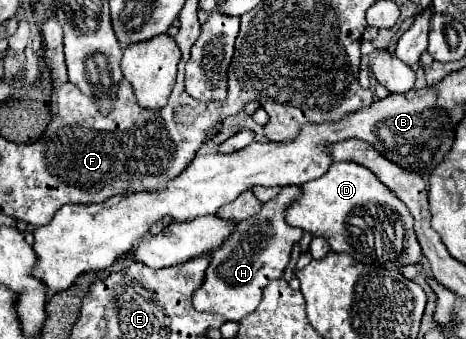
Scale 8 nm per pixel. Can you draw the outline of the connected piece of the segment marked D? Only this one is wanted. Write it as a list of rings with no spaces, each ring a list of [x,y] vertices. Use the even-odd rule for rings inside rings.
[[[348,161],[332,163],[320,179],[308,181],[302,189],[302,199],[288,207],[286,219],[290,225],[310,231],[314,237],[328,239],[332,251],[348,253],[356,261],[366,265],[384,265],[386,269],[416,265],[424,257],[408,207],[404,207],[404,201],[400,201],[370,169]],[[396,219],[404,221],[404,229],[408,229],[408,233],[404,233],[408,245],[396,245]]]

